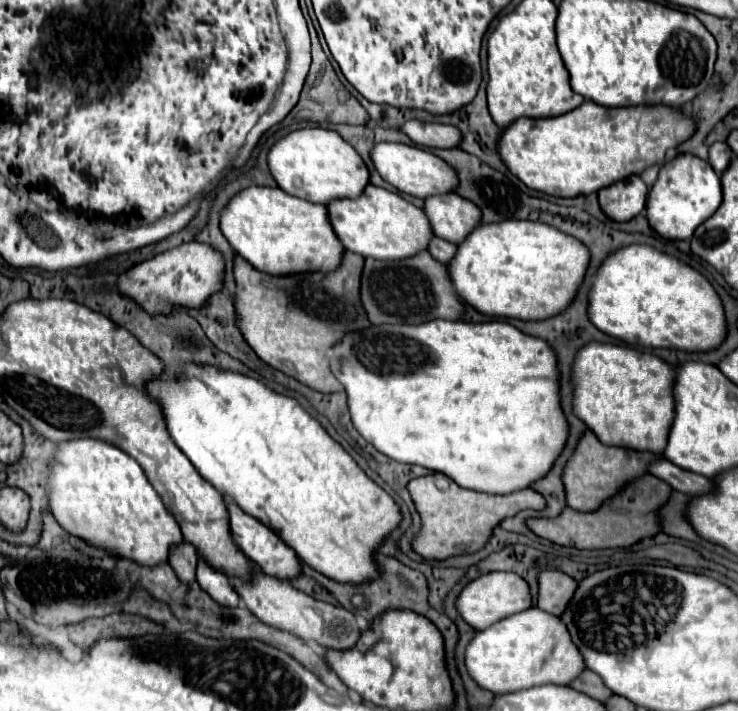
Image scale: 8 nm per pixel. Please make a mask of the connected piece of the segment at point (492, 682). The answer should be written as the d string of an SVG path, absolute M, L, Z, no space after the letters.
M528 608L512 614L494 626L476 632L464 652L464 664L470 678L492 694L516 692L540 684L566 686L584 670L582 656L572 644L566 626L558 616L540 608Z

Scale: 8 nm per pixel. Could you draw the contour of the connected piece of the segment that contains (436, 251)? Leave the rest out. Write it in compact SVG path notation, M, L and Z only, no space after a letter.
M432 236L432 238L430 238L430 244L428 244L428 252L430 252L438 262L446 264L446 262L454 256L456 244L450 244L450 242L446 242L446 240L438 238L438 236Z

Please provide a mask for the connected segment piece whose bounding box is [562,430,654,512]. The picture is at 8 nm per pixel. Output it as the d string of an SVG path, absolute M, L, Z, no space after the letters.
M586 430L582 434L582 438L578 440L576 450L568 458L568 462L564 466L564 472L562 472L562 484L564 484L564 492L566 492L566 506L570 506L574 510L580 510L580 512L592 512L606 498L610 498L622 484L630 482L636 476L646 474L646 466L652 458L654 458L654 454L650 454L650 452L606 446L594 436L594 432Z

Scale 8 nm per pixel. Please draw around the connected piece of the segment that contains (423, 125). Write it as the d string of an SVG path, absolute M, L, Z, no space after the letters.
M406 120L402 124L402 132L414 144L428 146L428 148L454 148L460 142L460 130L456 126L448 126L448 124Z

